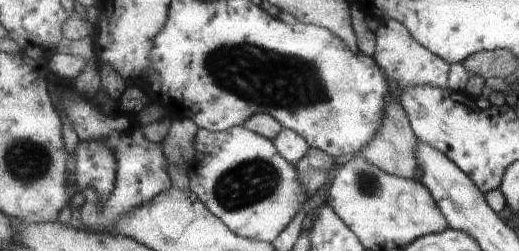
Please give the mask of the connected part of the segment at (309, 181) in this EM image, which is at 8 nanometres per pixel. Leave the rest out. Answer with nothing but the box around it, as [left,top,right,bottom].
[296,147,339,197]

